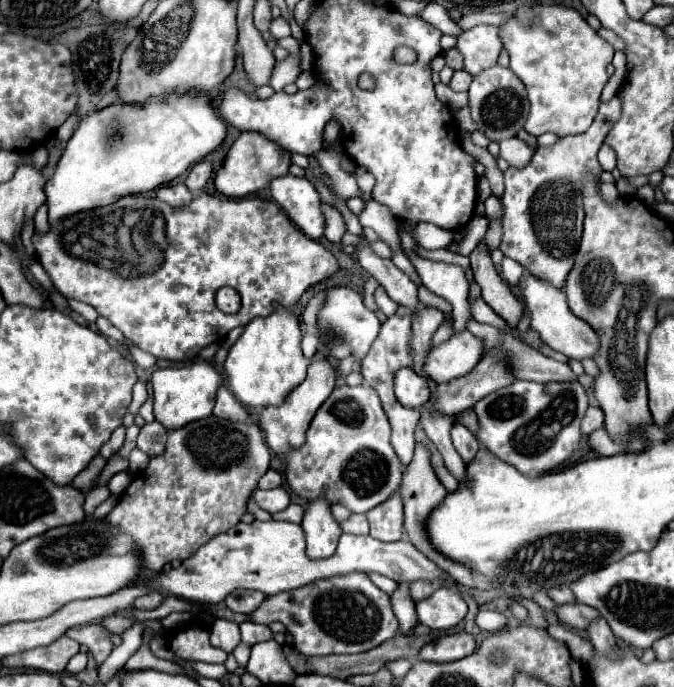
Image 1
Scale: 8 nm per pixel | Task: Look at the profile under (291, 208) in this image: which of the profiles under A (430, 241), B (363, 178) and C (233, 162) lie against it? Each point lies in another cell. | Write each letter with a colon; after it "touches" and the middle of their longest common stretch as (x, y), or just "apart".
A: apart
B: apart
C: touches (277, 177)

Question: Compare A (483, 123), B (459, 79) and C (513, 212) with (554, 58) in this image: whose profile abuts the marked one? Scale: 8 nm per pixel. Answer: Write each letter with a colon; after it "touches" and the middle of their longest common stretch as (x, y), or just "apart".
A: touches (526, 94)
B: apart
C: touches (578, 133)

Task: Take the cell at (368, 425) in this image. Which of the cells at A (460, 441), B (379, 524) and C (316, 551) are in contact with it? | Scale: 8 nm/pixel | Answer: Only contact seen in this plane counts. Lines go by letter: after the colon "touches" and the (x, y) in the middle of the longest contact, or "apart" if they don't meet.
A: apart
B: touches (382, 503)
C: touches (320, 497)

